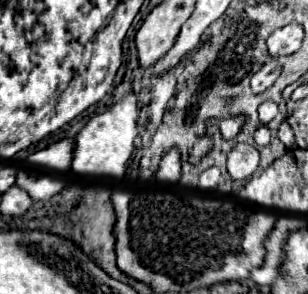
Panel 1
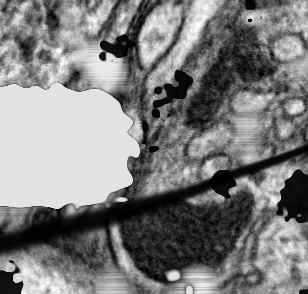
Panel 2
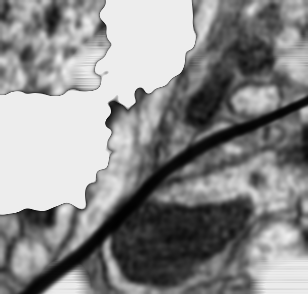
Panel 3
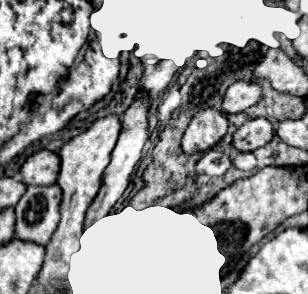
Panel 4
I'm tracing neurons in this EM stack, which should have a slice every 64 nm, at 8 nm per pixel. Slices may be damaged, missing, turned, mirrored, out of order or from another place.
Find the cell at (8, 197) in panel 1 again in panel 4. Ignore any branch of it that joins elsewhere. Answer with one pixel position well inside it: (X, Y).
(15, 268)

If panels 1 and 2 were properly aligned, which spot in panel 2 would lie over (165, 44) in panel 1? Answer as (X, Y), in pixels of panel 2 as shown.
(165, 42)

